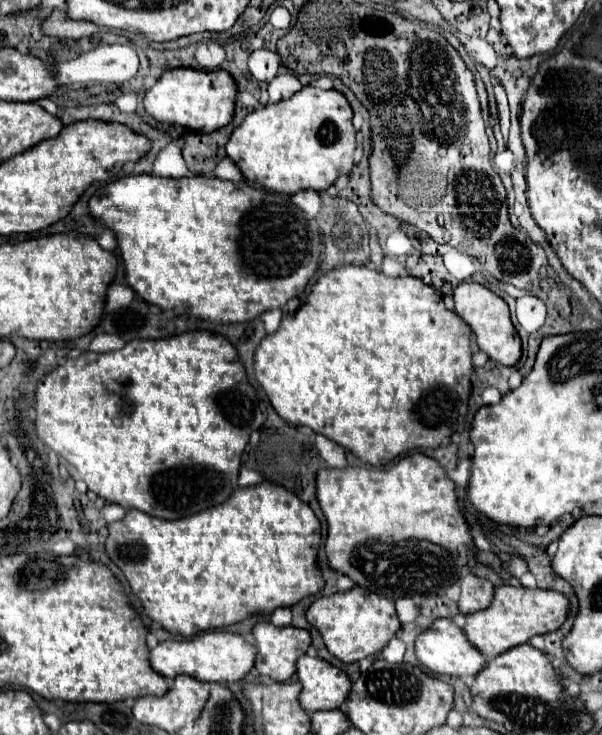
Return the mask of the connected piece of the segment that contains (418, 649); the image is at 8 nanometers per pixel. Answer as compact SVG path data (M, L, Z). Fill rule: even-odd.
M440 618L436 620L428 630L424 630L414 644L414 652L418 662L434 674L450 674L450 676L474 676L476 672L480 672L486 664L486 660L480 656L480 652L476 652L476 648L472 648L472 644L468 644L468 640L464 638L464 632L452 624L452 620L448 618Z

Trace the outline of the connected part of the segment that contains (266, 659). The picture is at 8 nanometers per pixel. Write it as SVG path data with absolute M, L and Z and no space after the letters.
M258 622L252 628L256 638L256 670L274 682L286 682L296 672L296 660L308 650L310 634L294 626L274 626L272 622Z

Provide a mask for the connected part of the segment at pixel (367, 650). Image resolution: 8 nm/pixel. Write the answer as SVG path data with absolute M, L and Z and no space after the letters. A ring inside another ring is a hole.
M360 586L318 598L306 610L306 620L320 632L328 652L342 662L358 662L378 654L400 630L394 602L376 592L362 590Z

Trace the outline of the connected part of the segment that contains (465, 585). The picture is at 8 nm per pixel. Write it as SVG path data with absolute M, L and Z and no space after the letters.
M466 574L460 580L460 590L462 592L460 592L458 608L460 608L460 612L470 614L470 612L478 612L478 610L488 608L488 604L492 602L494 586L486 578L480 578L476 574Z

